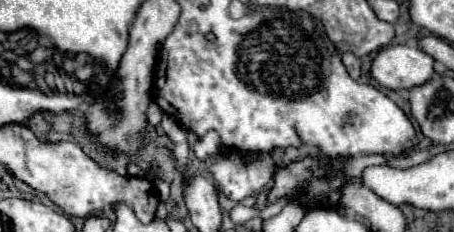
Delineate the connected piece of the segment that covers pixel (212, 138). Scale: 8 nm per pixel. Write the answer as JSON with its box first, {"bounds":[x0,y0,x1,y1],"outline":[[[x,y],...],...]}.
{"bounds":[195,130,223,160],"outline":[[[209,130],[203,138],[197,140],[195,144],[195,156],[205,160],[205,158],[211,158],[211,156],[217,156],[223,152],[223,144],[219,142],[219,134],[215,130]]]}

